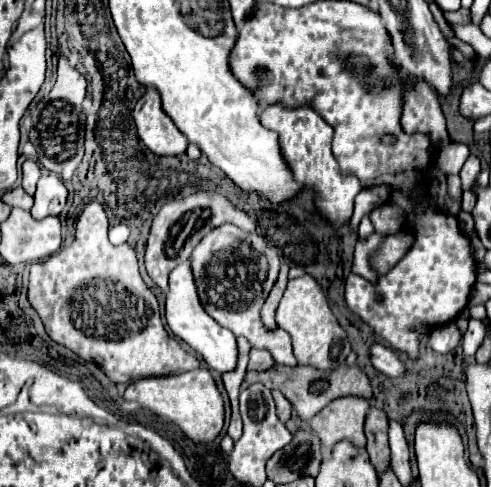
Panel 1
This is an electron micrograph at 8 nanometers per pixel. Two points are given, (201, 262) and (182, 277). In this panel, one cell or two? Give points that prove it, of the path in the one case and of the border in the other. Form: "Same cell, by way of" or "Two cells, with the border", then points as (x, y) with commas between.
Two cells, with the border (189, 261), (191, 261), (198, 298), (203, 304), (204, 310), (218, 324), (230, 330), (236, 337)

